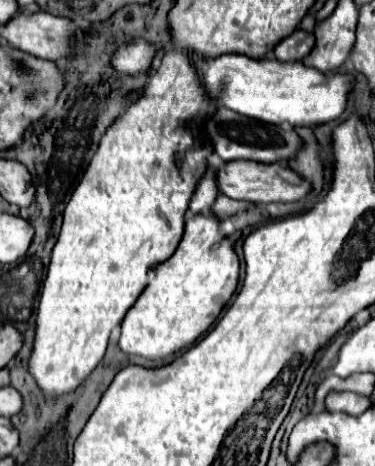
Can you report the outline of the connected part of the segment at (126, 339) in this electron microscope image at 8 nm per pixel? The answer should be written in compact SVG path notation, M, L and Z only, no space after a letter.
M194 216L184 226L184 236L176 252L156 266L148 288L128 310L122 322L118 346L124 354L144 356L160 362L174 352L192 346L218 318L224 304L232 298L238 284L240 262L232 242L218 232L220 222L214 216Z

